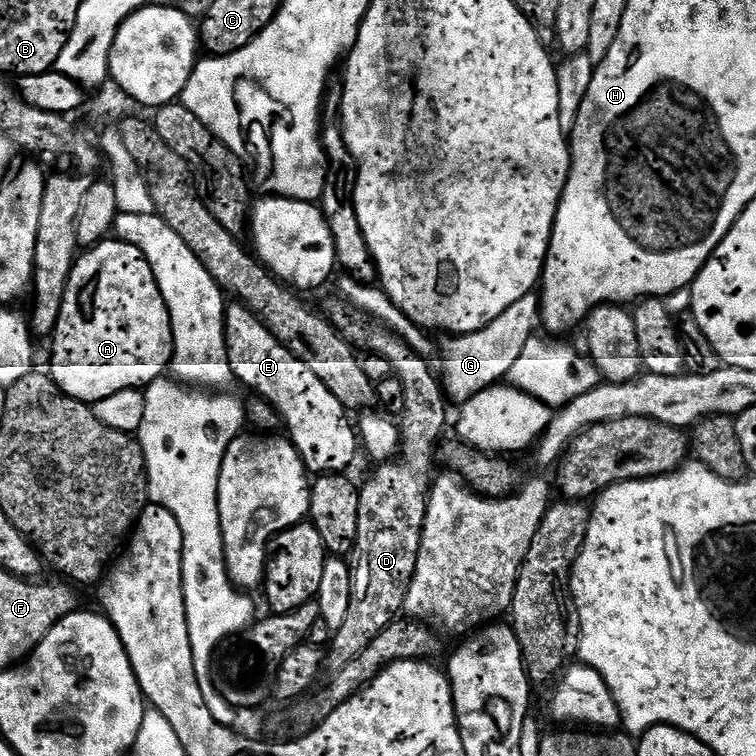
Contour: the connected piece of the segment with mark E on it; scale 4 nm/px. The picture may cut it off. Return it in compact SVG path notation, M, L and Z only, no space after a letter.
M232 302L224 310L224 341L228 347L228 361L233 377L240 380L259 399L271 404L282 421L287 439L298 450L305 468L312 474L344 474L356 460L358 452L358 432L348 421L349 413L322 386L317 376L298 362L263 322L245 304Z

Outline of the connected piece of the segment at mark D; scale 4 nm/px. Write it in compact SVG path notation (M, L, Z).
M337 298L328 306L326 311L327 319L337 328L344 339L357 349L365 348L365 353L381 356L390 362L395 379L402 382L402 390L406 390L406 406L404 415L398 424L400 433L400 450L398 455L379 465L380 468L365 484L359 485L360 497L358 498L358 538L350 553L350 567L352 569L352 585L350 586L350 611L346 613L346 619L342 626L334 629L332 643L326 652L327 667L332 670L339 670L346 666L354 658L386 630L393 620L401 615L404 607L404 599L408 593L410 582L414 578L414 570L418 566L418 550L422 542L422 530L424 529L424 519L428 509L428 493L432 487L434 471L432 472L432 454L441 443L440 435L444 432L444 427L449 427L450 416L444 409L446 397L443 392L438 376L432 373L429 361L418 355L405 340L396 335L395 332L384 327L378 320L373 320L371 316L360 313L351 304L343 299Z

